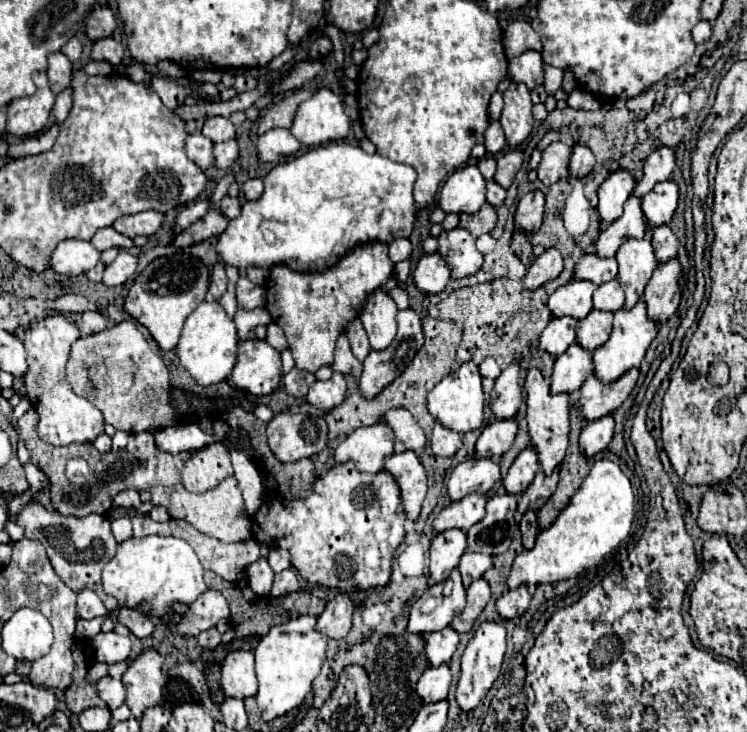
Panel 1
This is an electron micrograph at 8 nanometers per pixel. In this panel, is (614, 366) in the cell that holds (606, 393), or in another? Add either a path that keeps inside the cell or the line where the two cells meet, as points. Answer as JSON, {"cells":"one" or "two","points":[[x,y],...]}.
{"cells":"two","points":[[593,375],[595,375],[595,378],[600,379],[601,382],[610,384],[621,378],[625,372],[633,368],[639,369]]}

